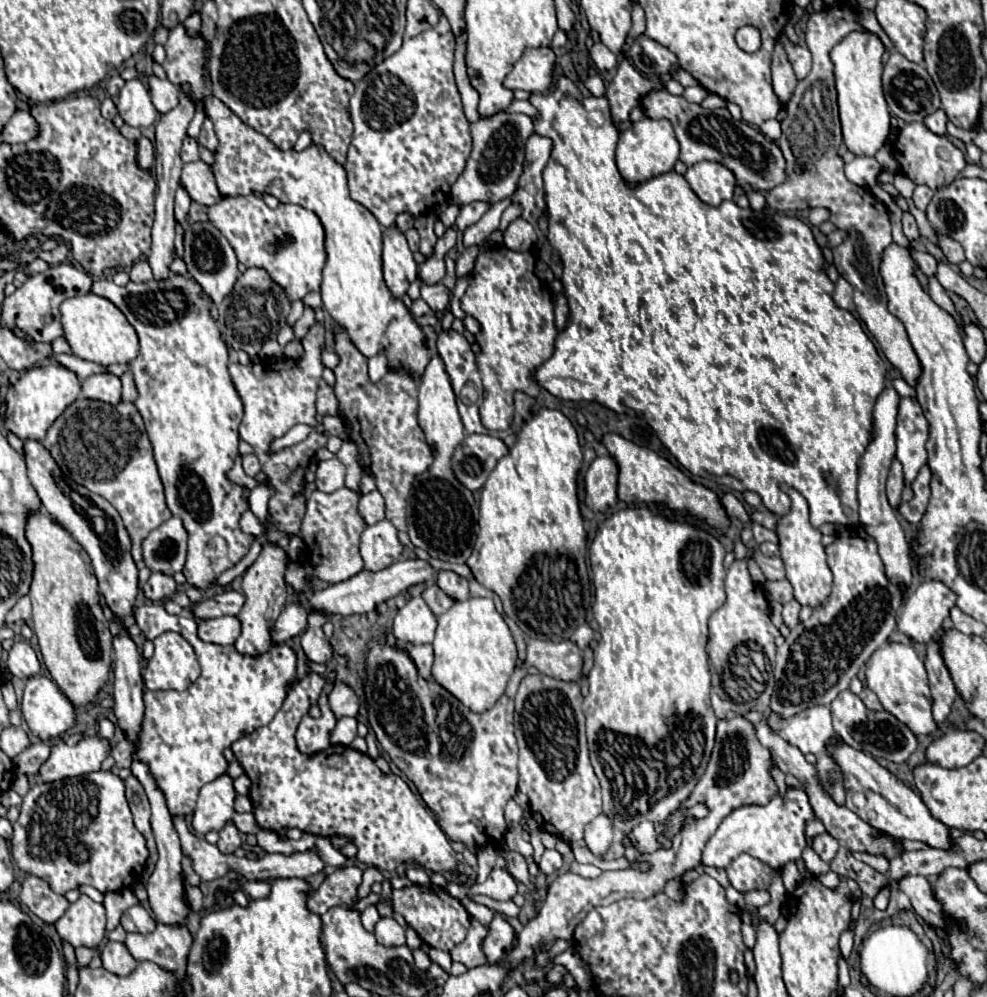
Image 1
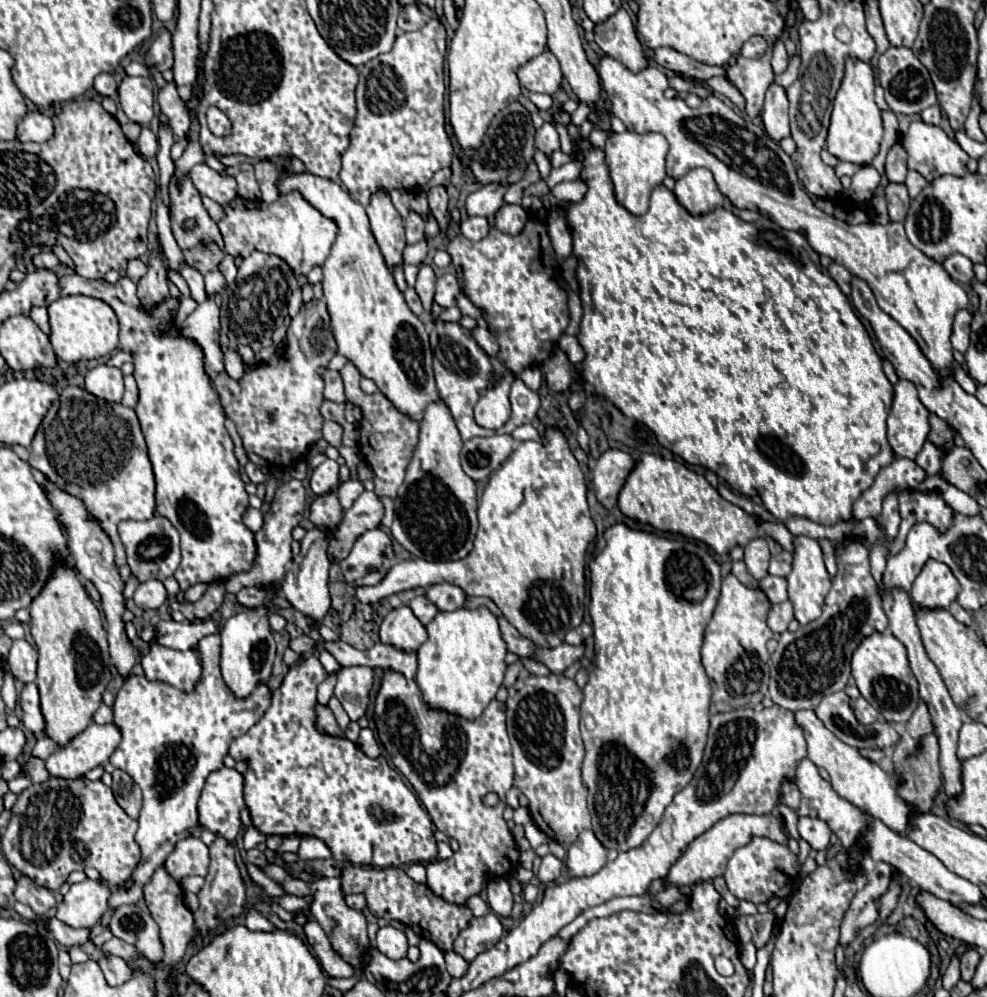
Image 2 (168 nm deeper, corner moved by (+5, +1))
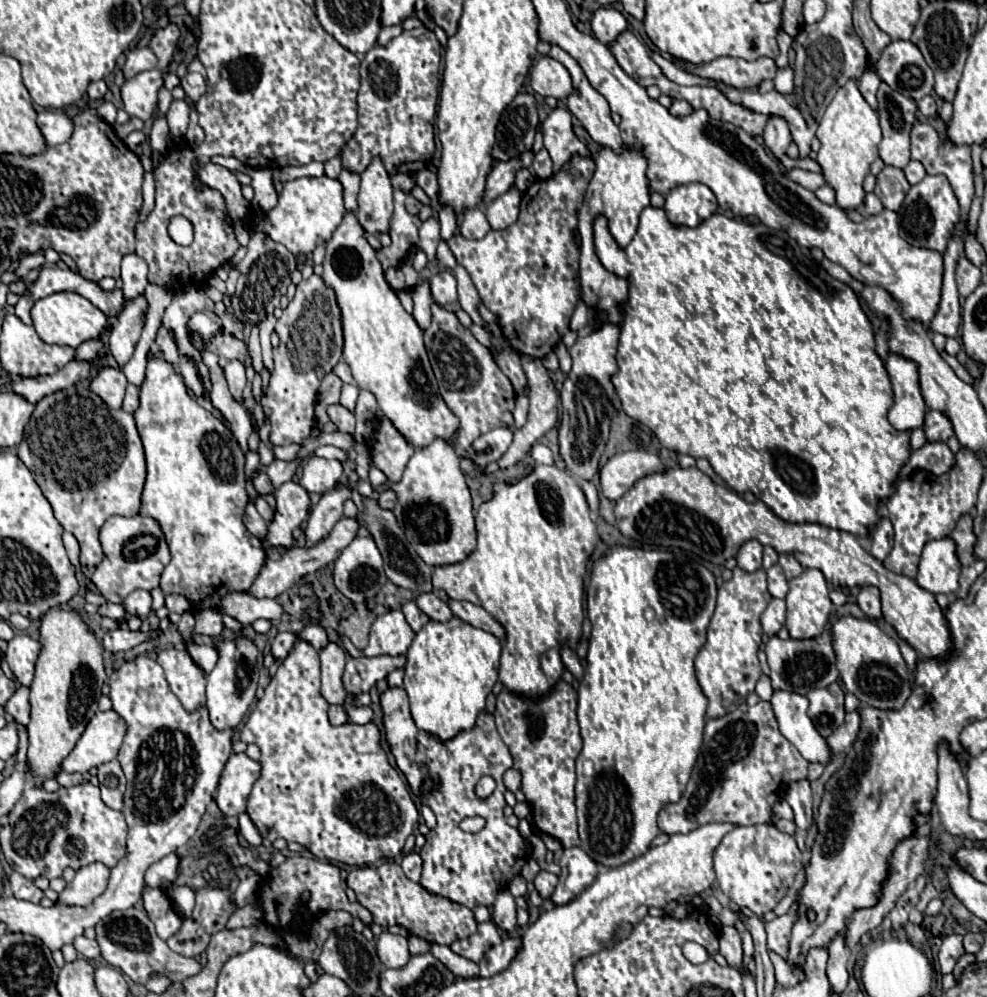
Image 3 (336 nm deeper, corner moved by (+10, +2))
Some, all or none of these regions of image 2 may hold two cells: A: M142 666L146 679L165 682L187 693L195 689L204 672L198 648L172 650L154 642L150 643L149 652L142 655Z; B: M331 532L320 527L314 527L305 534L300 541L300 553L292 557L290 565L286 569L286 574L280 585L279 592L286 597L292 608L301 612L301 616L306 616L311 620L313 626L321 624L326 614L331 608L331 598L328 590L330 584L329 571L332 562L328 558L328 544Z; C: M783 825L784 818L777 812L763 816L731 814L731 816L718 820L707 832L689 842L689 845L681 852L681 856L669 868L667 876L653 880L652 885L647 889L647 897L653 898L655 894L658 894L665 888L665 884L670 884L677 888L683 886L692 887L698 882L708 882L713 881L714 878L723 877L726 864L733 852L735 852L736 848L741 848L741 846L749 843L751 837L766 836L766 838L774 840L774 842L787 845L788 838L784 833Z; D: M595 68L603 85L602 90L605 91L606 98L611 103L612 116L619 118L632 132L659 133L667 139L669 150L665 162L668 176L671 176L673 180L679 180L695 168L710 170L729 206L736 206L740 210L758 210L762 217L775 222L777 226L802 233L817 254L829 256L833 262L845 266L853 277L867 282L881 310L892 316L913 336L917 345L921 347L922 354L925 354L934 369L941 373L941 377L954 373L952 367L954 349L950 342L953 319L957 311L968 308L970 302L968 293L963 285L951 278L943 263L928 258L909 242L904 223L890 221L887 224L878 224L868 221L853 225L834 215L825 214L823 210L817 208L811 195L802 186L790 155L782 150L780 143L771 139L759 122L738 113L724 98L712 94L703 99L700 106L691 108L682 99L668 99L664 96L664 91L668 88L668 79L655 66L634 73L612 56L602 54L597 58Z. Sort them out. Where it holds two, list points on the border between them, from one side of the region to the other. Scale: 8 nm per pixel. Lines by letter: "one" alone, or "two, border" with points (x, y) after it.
A: one
B: one
C: one
D: one

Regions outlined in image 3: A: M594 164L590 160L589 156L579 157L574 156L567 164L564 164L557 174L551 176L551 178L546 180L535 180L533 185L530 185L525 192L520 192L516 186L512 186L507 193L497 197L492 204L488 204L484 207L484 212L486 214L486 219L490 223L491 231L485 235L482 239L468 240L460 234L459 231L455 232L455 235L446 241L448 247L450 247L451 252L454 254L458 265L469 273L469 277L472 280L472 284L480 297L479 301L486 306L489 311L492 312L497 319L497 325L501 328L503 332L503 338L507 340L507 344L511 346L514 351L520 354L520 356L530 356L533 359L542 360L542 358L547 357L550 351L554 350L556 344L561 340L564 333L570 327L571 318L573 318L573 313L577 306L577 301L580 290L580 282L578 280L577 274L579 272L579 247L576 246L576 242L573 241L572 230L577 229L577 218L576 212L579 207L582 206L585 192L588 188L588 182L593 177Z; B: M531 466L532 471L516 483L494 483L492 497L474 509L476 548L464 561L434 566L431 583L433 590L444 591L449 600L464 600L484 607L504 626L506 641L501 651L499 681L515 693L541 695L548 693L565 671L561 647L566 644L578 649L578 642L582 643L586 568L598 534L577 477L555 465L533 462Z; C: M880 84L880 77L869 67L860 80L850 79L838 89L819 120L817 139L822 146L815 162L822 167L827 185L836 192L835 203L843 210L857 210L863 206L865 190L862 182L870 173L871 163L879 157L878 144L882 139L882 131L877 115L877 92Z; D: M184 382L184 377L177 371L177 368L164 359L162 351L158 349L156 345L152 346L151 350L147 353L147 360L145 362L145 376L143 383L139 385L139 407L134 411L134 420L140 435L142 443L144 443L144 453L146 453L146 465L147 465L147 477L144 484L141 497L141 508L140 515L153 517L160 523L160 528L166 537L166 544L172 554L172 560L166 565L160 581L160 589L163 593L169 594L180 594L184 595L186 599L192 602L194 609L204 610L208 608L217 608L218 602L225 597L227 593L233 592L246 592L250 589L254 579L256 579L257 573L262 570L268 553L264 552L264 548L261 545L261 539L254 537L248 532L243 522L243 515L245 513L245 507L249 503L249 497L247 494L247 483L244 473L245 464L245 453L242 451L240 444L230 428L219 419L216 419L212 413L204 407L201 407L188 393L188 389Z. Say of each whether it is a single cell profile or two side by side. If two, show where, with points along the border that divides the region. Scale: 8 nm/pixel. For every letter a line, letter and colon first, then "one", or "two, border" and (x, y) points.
A: two, border (522, 193), (518, 216), (515, 221), (504, 228), (491, 230)
B: one
C: two, border (859, 80), (859, 92), (876, 112)
D: one

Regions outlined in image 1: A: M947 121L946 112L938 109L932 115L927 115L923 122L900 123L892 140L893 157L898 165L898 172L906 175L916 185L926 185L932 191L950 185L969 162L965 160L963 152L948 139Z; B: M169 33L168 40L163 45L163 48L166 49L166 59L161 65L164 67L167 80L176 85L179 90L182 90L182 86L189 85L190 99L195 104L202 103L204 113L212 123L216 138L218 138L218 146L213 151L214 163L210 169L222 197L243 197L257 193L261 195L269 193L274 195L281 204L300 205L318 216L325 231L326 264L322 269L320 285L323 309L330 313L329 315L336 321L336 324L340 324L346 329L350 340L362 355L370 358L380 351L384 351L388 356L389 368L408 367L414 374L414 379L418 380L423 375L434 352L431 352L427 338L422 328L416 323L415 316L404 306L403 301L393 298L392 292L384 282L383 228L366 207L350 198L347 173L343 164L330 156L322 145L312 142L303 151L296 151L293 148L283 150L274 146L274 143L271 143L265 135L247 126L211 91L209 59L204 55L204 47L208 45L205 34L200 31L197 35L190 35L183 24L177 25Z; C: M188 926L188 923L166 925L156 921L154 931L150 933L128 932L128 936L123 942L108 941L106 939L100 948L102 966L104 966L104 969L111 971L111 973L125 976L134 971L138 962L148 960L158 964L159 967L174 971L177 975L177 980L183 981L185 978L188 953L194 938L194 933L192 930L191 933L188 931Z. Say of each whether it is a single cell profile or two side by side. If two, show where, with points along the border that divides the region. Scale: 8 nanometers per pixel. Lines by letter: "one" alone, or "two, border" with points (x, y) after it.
A: two, border (922, 122), (936, 134), (946, 136)
B: one
C: two, border (123, 941), (126, 949), (139, 961)

